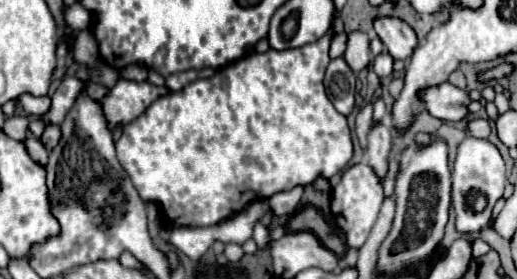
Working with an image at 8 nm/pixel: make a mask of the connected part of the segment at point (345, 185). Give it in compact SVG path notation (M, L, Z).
M357 163L357 165L349 167L343 173L339 185L333 187L333 191L331 191L331 213L335 217L335 223L343 229L345 241L349 247L359 249L367 241L371 227L377 221L383 199L385 199L383 183L381 183L381 179L377 179L377 173L373 171L373 167L369 167L365 163Z

